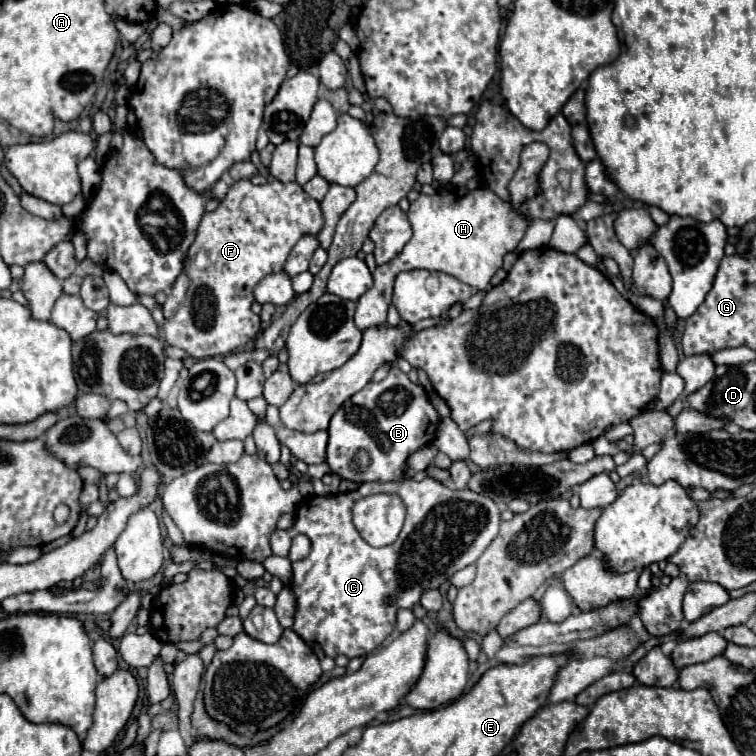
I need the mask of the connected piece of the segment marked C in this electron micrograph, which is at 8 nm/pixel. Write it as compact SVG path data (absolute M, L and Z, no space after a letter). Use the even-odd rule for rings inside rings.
M424 477L422 481L408 479L404 483L364 483L352 493L304 497L296 511L294 525L286 531L274 531L270 539L272 553L282 557L288 557L290 541L298 533L308 535L312 541L310 555L302 561L292 563L292 593L296 597L296 615L292 629L304 641L320 643L326 657L364 657L380 647L382 641L396 629L396 615L400 609L412 609L420 601L420 595L424 591L438 589L442 583L450 581L456 571L474 563L498 535L498 527L500 509L490 497L474 493L470 489L450 489L440 481L434 481L432 477ZM376 493L396 493L406 505L404 531L400 531L398 539L392 545L380 549L368 545L352 523L352 505Z

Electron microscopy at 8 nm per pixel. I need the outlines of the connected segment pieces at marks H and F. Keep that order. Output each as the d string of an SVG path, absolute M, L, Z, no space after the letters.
M478 187L474 191L458 189L448 191L446 195L420 193L420 197L410 203L406 215L414 235L404 245L398 257L394 257L386 265L376 267L372 289L368 289L356 305L354 321L360 331L386 323L388 299L392 297L394 279L402 271L442 271L464 283L470 283L470 286L480 291L488 291L492 275L502 267L502 257L510 251L516 251L520 239L524 237L524 231L528 229L526 215L512 209L508 201L502 201L488 187Z
M238 181L230 187L226 199L218 205L216 211L206 213L198 227L196 241L192 243L188 257L184 261L184 273L190 277L190 287L180 291L180 279L174 285L172 295L164 307L164 339L168 345L184 349L194 359L208 359L218 355L228 355L238 347L246 345L260 333L260 317L250 309L254 303L254 287L270 273L278 273L284 269L284 263L298 243L298 239L306 233L316 235L324 225L324 217L316 199L304 193L298 183L266 183L254 185L252 181Z

